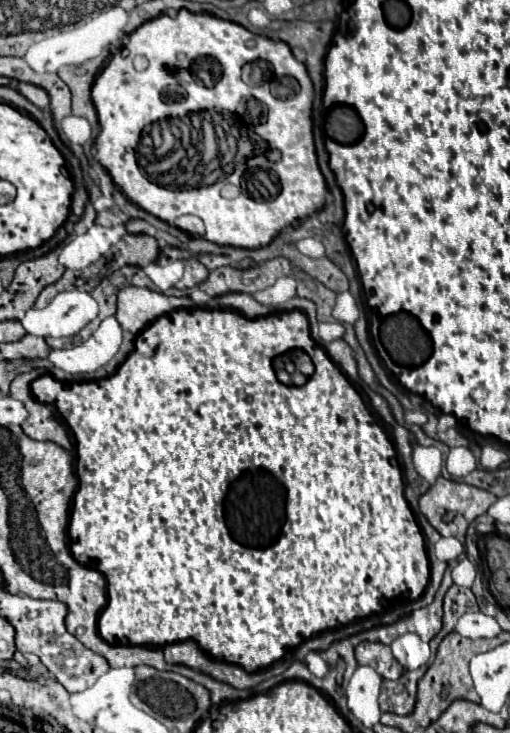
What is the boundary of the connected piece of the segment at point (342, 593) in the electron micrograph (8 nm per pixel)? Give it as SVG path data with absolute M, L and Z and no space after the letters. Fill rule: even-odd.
M180 308L150 322L136 336L136 348L110 378L102 382L90 380L68 384L44 374L34 380L32 394L44 404L58 402L58 412L70 424L76 440L78 490L74 494L68 530L70 552L82 566L102 572L108 580L108 604L98 620L98 632L108 644L124 646L130 642L136 646L164 646L194 640L204 654L256 672L280 660L290 648L296 648L318 632L356 618L384 614L392 608L392 602L418 600L430 580L425 539L404 498L404 480L396 460L396 448L342 368L312 340L304 312L290 310L242 318L240 312L228 308ZM280 358L282 380L276 374L276 360Z

